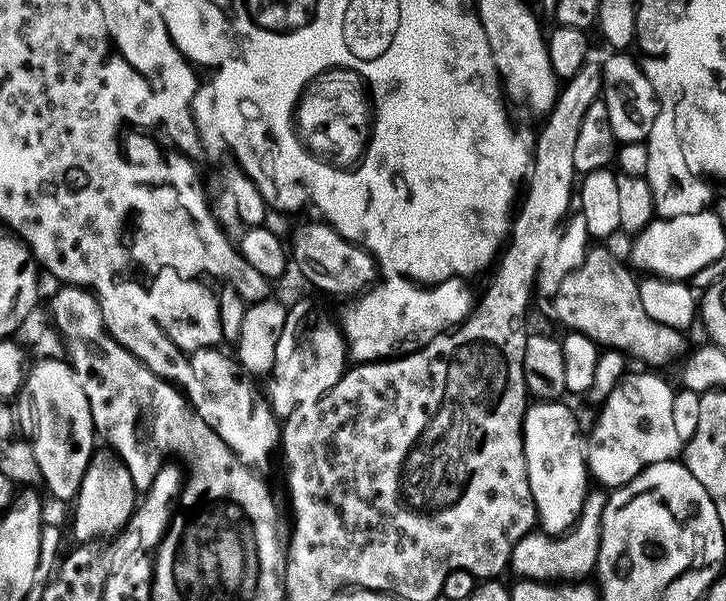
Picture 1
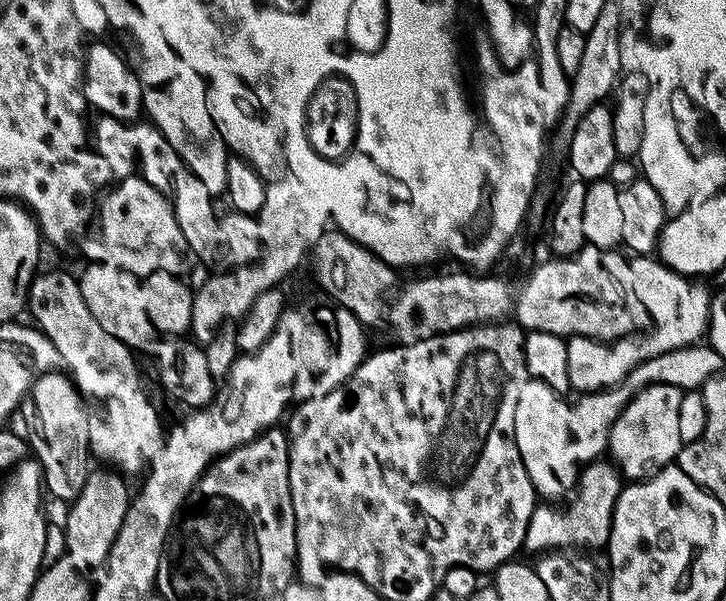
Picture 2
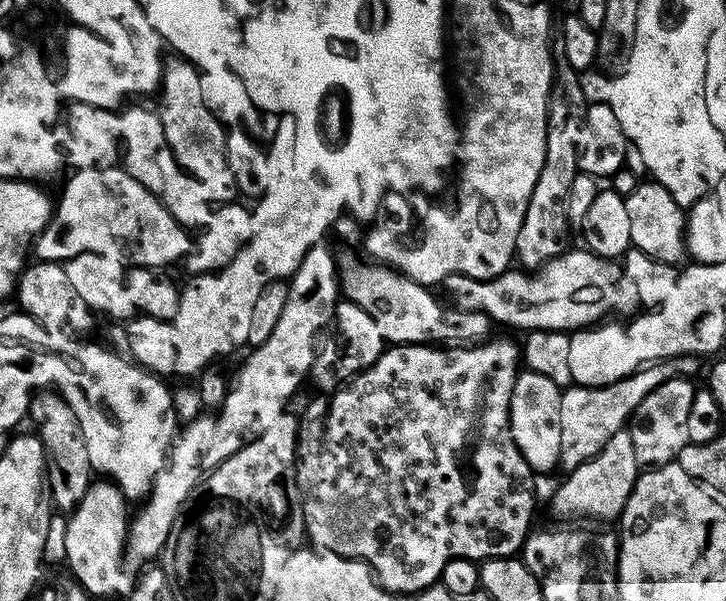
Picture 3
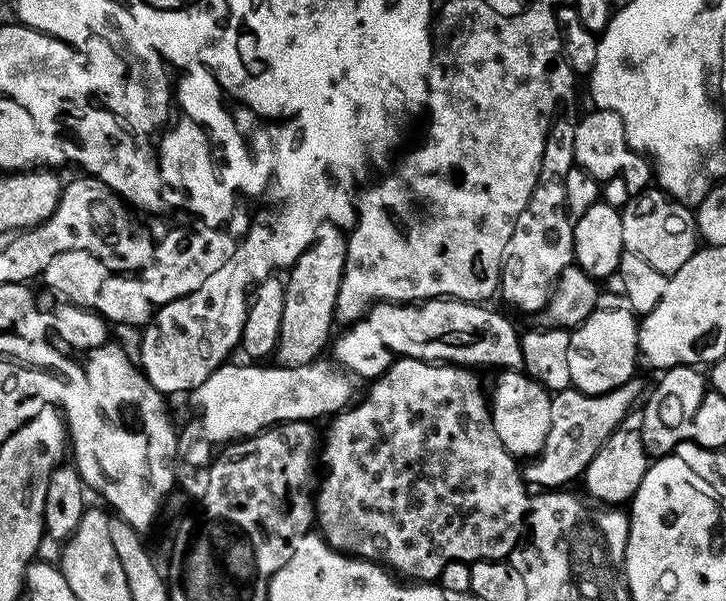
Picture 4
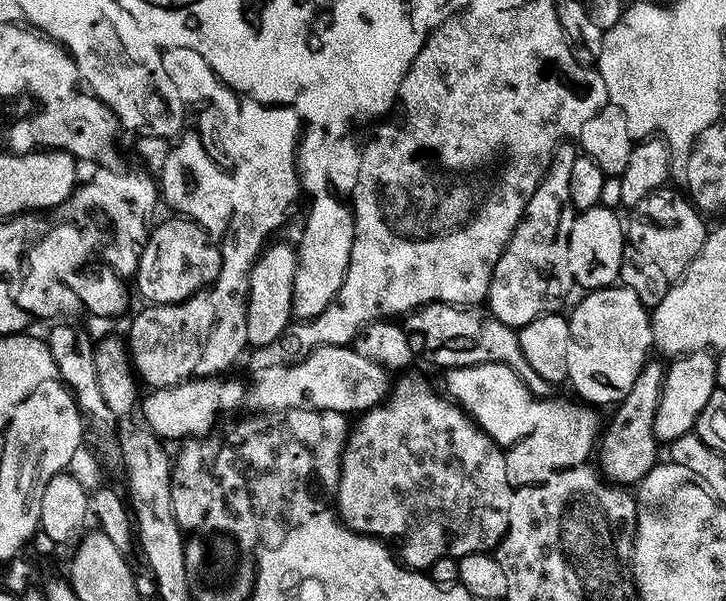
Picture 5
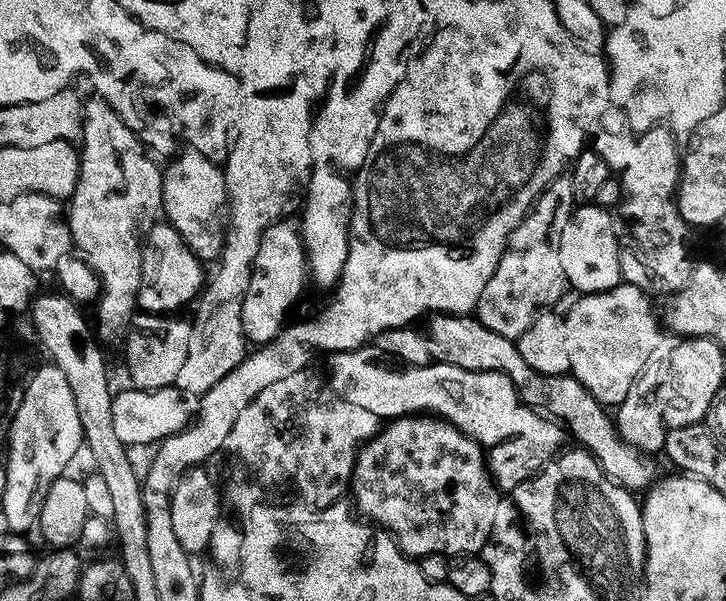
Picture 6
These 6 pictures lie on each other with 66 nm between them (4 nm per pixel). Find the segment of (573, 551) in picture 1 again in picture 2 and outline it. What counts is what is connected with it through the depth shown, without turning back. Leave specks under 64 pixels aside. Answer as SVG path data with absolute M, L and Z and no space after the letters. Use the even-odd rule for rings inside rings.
M588 462L583 465L574 495L571 497L572 505L564 513L555 512L554 509L544 508L544 506L538 506L534 510L530 518L530 526L526 526L524 548L527 551L544 554L549 550L603 549L607 545L612 529L612 515L622 491L622 477L615 463L600 463L602 462Z

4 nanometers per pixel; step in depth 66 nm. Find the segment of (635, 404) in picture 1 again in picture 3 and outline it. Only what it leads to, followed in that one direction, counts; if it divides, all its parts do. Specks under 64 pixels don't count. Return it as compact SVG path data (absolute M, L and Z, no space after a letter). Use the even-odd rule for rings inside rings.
M675 378L647 394L644 401L636 408L630 419L626 436L632 445L637 465L659 466L669 463L686 443L684 427L688 424L688 407L692 404L696 392L692 389L693 381L688 378Z

